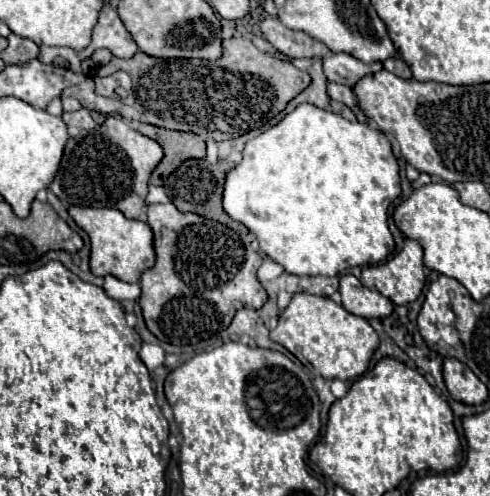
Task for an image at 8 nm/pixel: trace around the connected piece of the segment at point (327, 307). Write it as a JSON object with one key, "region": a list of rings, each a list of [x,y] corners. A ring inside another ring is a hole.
{"region":[[[309,293],[293,295],[287,309],[279,315],[279,325],[271,331],[271,339],[291,351],[307,369],[313,369],[325,379],[341,381],[351,381],[363,375],[379,345],[379,337],[367,319],[345,311],[329,297]]]}

